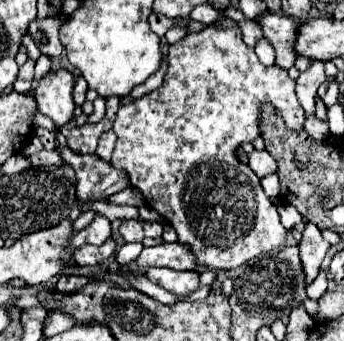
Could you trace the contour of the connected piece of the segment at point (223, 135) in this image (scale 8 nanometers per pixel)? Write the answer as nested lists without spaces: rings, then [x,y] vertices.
[[[206,26],[202,32],[194,34],[186,34],[180,42],[172,44],[168,48],[168,74],[164,78],[164,84],[154,92],[134,100],[132,104],[128,106],[120,106],[118,114],[116,114],[116,120],[114,120],[114,132],[118,136],[118,142],[116,142],[116,148],[114,148],[114,154],[112,154],[112,166],[120,168],[120,170],[126,170],[128,176],[130,176],[130,182],[134,188],[138,188],[146,200],[146,204],[150,208],[154,208],[162,218],[166,218],[176,234],[178,234],[178,242],[180,244],[188,244],[196,262],[200,266],[208,266],[210,270],[234,270],[238,266],[242,266],[244,262],[260,256],[260,254],[270,254],[274,250],[280,250],[286,242],[286,236],[288,236],[288,230],[280,224],[280,216],[276,212],[276,206],[270,202],[270,198],[264,194],[262,186],[260,186],[260,178],[246,166],[242,164],[238,158],[236,158],[236,148],[240,148],[240,144],[244,142],[254,142],[258,136],[260,136],[260,116],[262,116],[262,106],[264,104],[272,104],[274,110],[284,118],[286,126],[290,130],[304,130],[304,110],[296,98],[296,80],[288,76],[288,70],[280,68],[280,66],[264,66],[258,56],[254,54],[252,48],[248,48],[242,40],[242,32],[240,28],[218,28],[218,26]]]

